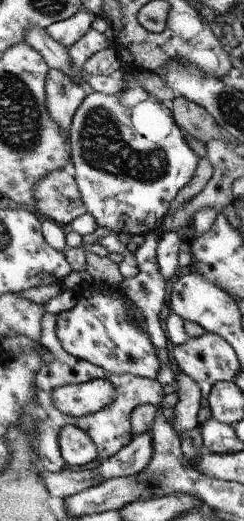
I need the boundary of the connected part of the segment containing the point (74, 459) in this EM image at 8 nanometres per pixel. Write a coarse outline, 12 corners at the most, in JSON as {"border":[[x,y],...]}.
{"border":[[77,426],[58,430],[63,462],[85,466],[97,459],[91,439]]}

